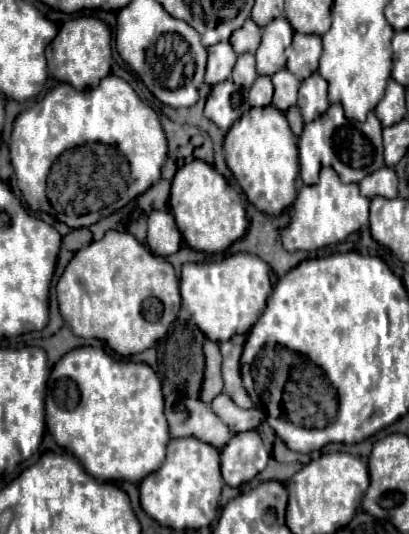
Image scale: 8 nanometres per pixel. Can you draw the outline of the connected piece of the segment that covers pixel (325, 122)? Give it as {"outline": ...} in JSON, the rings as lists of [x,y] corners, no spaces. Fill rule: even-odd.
{"outline":[[[338,103],[330,105],[326,113],[316,117],[314,121],[304,125],[302,135],[298,137],[298,151],[300,151],[300,179],[302,183],[316,183],[318,171],[322,165],[334,167],[334,171],[340,175],[344,183],[360,183],[366,175],[372,171],[378,171],[384,167],[382,157],[382,123],[378,117],[370,111],[368,119],[364,123],[346,119],[344,111]],[[328,155],[328,161],[324,159]]]}

